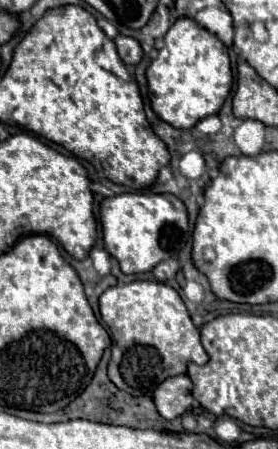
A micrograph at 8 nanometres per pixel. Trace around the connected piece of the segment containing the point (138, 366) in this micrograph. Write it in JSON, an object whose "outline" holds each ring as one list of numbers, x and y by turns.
{"outline":[[136,280,108,288,100,296,100,316,110,330,112,342,116,342,108,376,116,388,132,396,150,396,162,380,186,374,188,362,208,362,208,354,200,342,200,330,192,324,180,294,164,282]]}

